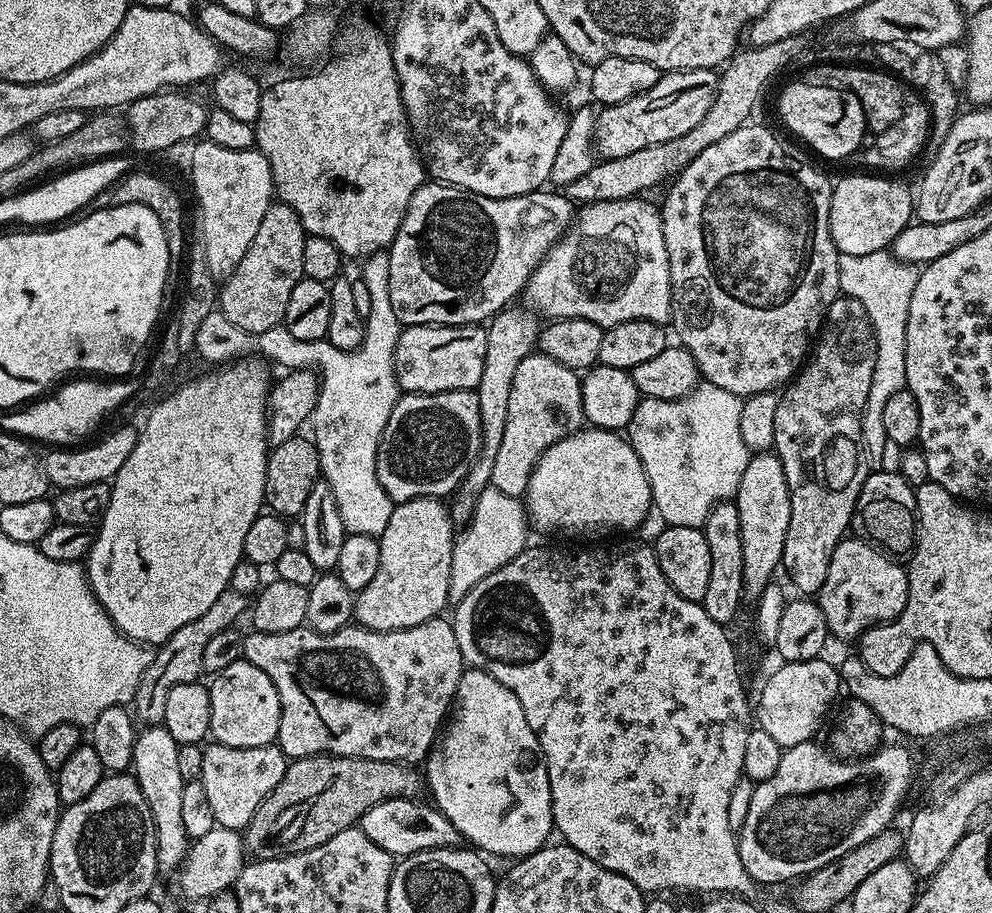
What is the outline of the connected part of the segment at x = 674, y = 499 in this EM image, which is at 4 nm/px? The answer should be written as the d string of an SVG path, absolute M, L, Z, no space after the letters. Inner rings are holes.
M707 382L697 384L694 391L677 400L649 396L641 399L628 423L626 439L646 470L655 515L660 515L665 525L703 528L714 505L735 497L738 482L742 482L742 474L750 459L748 448L738 431L738 414L742 414L741 397Z

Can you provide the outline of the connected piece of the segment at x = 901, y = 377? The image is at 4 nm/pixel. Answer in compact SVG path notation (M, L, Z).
M888 250L840 258L841 293L862 302L862 310L866 310L866 318L870 318L876 339L874 378L870 378L870 394L858 425L872 470L885 467L884 451L890 448L886 429L882 426L882 410L890 397L906 386L906 318L910 314L910 294L914 294L914 286L918 286L920 269L921 265L902 262Z

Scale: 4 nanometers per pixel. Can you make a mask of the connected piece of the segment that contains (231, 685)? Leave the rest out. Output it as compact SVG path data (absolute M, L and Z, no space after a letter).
M246 659L235 660L226 670L215 673L208 684L210 694L210 736L215 743L249 748L276 740L280 729L278 690L258 666Z

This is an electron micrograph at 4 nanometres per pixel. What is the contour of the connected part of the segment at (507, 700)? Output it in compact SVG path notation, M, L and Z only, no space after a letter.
M465 667L446 727L432 745L432 751L426 757L427 764L426 788L432 791L431 803L440 809L443 816L450 818L473 849L489 857L523 858L549 843L548 835L553 835L554 825L548 767L536 732L530 730L530 722L526 722L522 702L518 702L515 694L506 690L498 678L486 674L481 668Z

